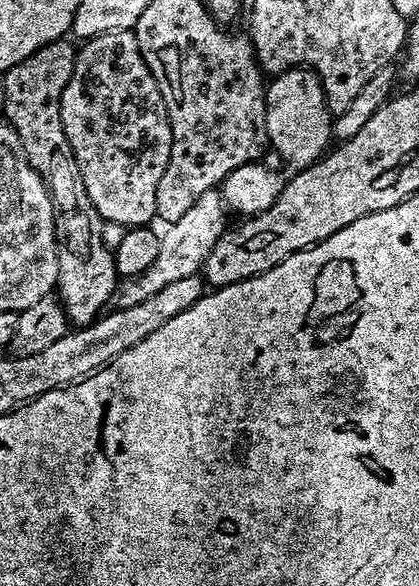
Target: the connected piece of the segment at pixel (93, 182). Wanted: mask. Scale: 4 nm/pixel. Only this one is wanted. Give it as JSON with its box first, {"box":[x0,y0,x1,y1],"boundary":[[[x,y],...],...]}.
{"box":[60,30,172,229],"boundary":[[[135,30],[111,31],[110,33],[96,35],[94,38],[87,40],[77,50],[76,64],[72,70],[72,76],[62,93],[60,116],[62,117],[62,125],[66,129],[66,141],[70,141],[70,149],[74,149],[74,157],[78,160],[78,169],[82,173],[82,181],[86,185],[86,193],[90,193],[90,201],[94,201],[94,209],[98,209],[101,219],[107,221],[109,224],[121,223],[121,228],[124,229],[151,224],[156,219],[158,181],[162,181],[162,173],[166,173],[166,165],[170,161],[172,130],[168,124],[168,110],[164,104],[162,93],[158,89],[158,85],[154,81],[154,77],[142,57],[142,53],[138,49]]]}

